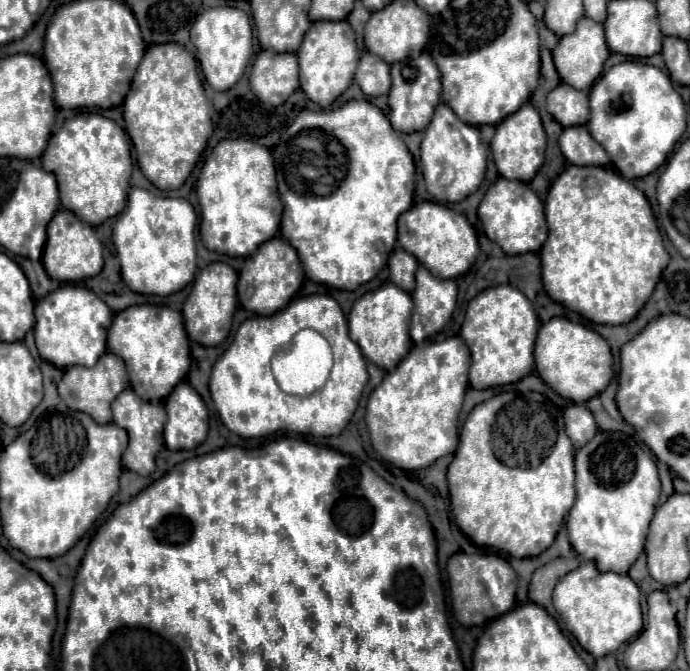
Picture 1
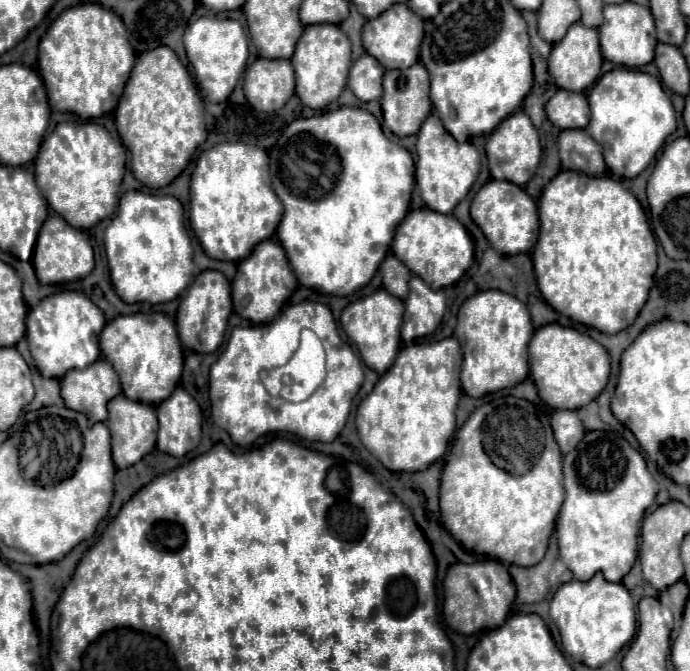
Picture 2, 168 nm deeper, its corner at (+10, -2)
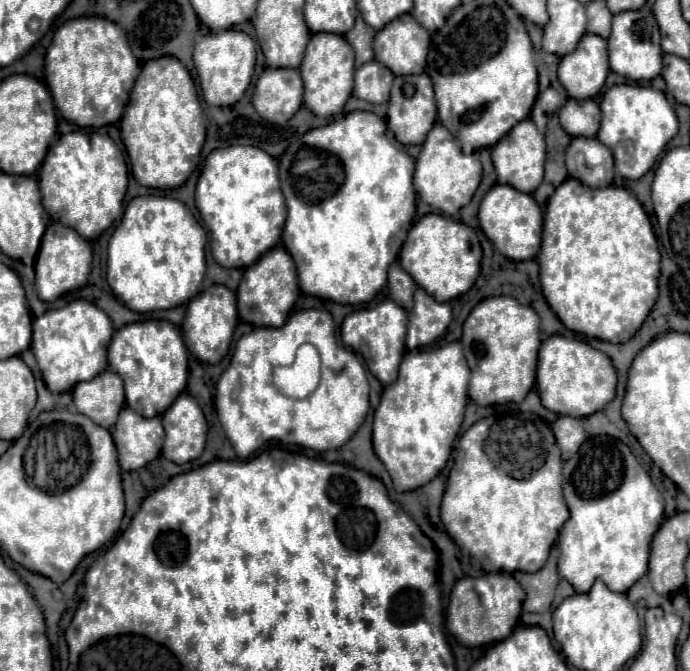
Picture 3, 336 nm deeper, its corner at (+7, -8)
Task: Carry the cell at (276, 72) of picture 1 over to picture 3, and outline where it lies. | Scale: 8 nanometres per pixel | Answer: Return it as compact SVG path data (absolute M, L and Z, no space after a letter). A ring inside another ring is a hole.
M265 69L253 91L253 107L269 123L283 125L303 105L303 81L297 69Z

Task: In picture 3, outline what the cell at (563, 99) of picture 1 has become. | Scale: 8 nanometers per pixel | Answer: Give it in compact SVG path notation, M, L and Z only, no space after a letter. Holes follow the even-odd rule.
M569 99L559 109L559 121L571 137L595 137L599 131L599 103L593 99Z

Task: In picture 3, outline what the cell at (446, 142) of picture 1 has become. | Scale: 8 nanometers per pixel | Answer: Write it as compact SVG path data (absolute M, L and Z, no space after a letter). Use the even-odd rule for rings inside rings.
M437 123L431 133L427 135L421 155L417 157L417 169L413 175L413 185L419 193L419 197L429 203L431 207L447 213L447 215L455 215L459 213L461 207L465 207L473 193L477 191L481 181L481 161L477 155L465 155L459 149L459 143L455 141L455 137L451 137L451 133Z

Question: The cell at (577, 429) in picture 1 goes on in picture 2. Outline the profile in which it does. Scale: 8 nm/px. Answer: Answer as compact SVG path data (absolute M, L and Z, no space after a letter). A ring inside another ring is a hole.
M554 411L552 431L556 435L556 441L560 445L562 455L572 451L576 447L576 443L580 443L580 439L586 433L586 429L584 429L582 421L578 419L576 411Z

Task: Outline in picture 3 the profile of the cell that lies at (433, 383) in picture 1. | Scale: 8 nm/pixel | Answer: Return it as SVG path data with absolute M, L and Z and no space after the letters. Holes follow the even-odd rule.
M449 343L437 349L423 349L417 353L407 353L399 367L399 381L385 387L381 395L381 403L373 417L373 451L385 465L387 473L393 479L393 489L399 493L419 489L427 485L437 473L445 467L453 441L459 433L459 415L463 421L465 405L467 405L467 383L469 383L469 367L463 357L461 343Z

